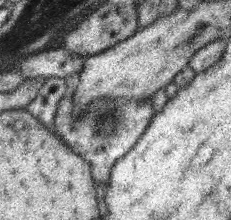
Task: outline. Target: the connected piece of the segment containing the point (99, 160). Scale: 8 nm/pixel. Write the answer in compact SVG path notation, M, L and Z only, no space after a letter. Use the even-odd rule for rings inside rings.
M72 91L65 93L56 101L51 129L75 153L78 153L89 165L95 186L108 184L111 166L129 151L130 147L141 137L153 117L154 111L150 99L124 100L123 98L95 98L88 108L77 117L72 112Z

